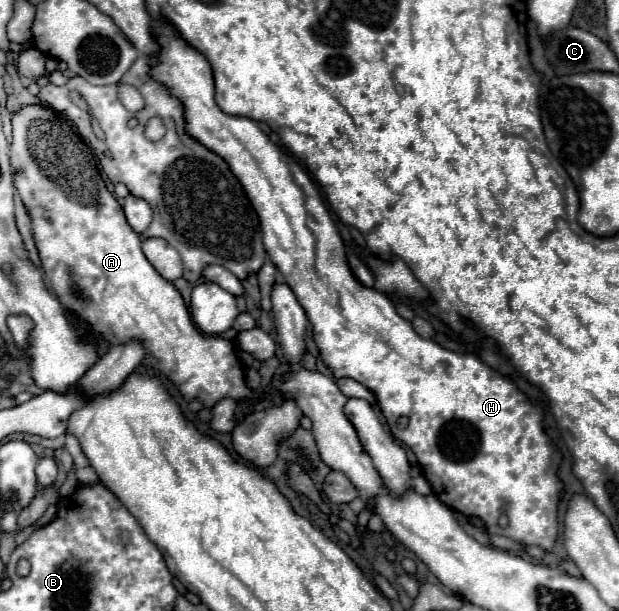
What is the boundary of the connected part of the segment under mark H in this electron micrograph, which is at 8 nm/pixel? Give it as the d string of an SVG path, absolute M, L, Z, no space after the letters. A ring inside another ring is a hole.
M162 20L152 24L152 32L158 40L160 52L154 58L150 76L154 76L160 84L166 84L170 94L180 100L186 116L186 134L212 152L218 152L218 156L230 164L234 176L238 176L250 204L254 204L254 210L258 212L264 248L278 272L284 276L284 282L294 290L298 302L306 310L314 328L314 340L328 370L336 378L352 378L374 392L392 434L416 454L438 500L460 514L482 518L490 534L502 534L512 540L522 540L550 550L559 535L558 503L564 485L556 476L560 454L554 450L544 432L542 412L538 412L540 406L528 402L516 384L496 374L494 368L478 360L474 354L450 352L432 340L420 338L412 330L412 324L396 312L396 306L382 292L358 284L346 264L346 246L338 228L334 226L316 184L304 168L288 152L284 152L284 148L270 142L254 120L228 116L218 108L214 102L214 76L206 56L202 56L196 48L190 48L190 44L186 44L178 32ZM502 512L508 516L508 526L504 528L498 524Z

